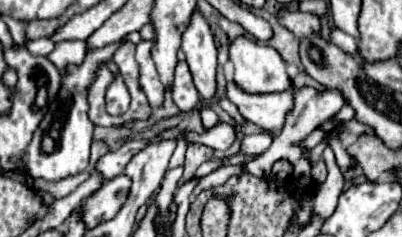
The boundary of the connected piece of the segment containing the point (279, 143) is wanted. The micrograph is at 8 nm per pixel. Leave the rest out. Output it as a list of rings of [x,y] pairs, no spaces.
[[[302,86],[296,94],[294,94],[294,106],[292,110],[288,112],[286,116],[286,122],[284,122],[284,128],[280,134],[274,136],[274,142],[272,146],[262,152],[256,160],[252,162],[246,162],[246,172],[252,174],[252,176],[258,176],[258,178],[268,178],[270,176],[270,170],[272,170],[272,164],[278,160],[278,158],[286,158],[294,170],[298,170],[298,182],[300,182],[300,188],[306,190],[308,184],[312,182],[310,178],[310,170],[312,170],[312,164],[308,162],[308,150],[304,148],[298,148],[294,146],[296,142],[304,140],[316,126],[320,126],[322,122],[326,122],[332,114],[336,114],[340,108],[344,106],[344,96],[340,94],[340,90],[316,90],[316,88],[310,88],[310,86]]]

